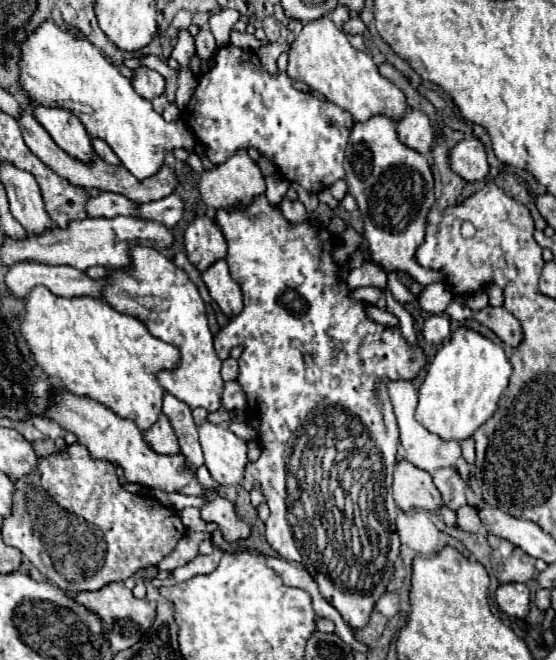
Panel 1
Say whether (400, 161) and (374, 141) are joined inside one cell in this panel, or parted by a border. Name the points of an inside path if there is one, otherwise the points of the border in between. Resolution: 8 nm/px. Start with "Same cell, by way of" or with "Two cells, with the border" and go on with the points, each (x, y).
Same cell, by way of (394, 159)

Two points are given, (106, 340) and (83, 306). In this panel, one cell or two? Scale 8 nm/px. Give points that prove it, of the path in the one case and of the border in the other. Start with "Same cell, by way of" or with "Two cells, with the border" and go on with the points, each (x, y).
Same cell, by way of (87, 320)

